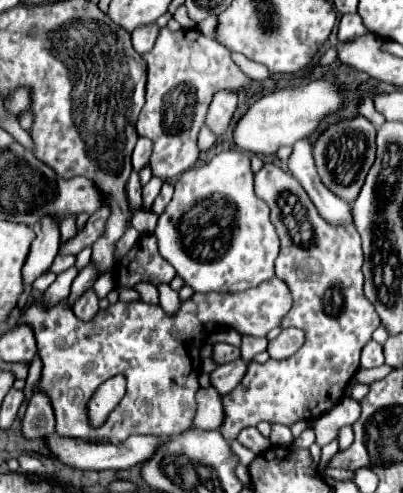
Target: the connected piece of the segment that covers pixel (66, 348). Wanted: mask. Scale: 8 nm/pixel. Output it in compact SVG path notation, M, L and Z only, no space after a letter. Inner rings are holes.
M275 276L255 288L249 288L247 292L193 294L189 300L181 302L181 308L175 316L167 316L161 306L151 306L139 300L131 304L117 302L107 310L101 310L95 316L95 320L81 322L63 300L61 304L49 310L45 310L41 304L31 306L21 316L19 324L29 324L35 332L37 350L43 360L39 390L43 390L51 398L57 416L57 434L83 438L83 440L97 440L97 442L123 442L131 434L171 436L171 434L179 434L181 430L193 428L191 420L195 414L195 392L199 390L199 382L197 382L199 366L201 366L199 348L203 344L203 338L209 332L213 332L217 326L231 326L241 334L267 336L269 330L281 324L281 318L291 308L291 302L293 300L287 284ZM117 374L123 374L127 378L127 392L121 398L121 402L113 408L113 412L107 416L105 424L95 428L91 426L87 416L87 402L105 380Z

